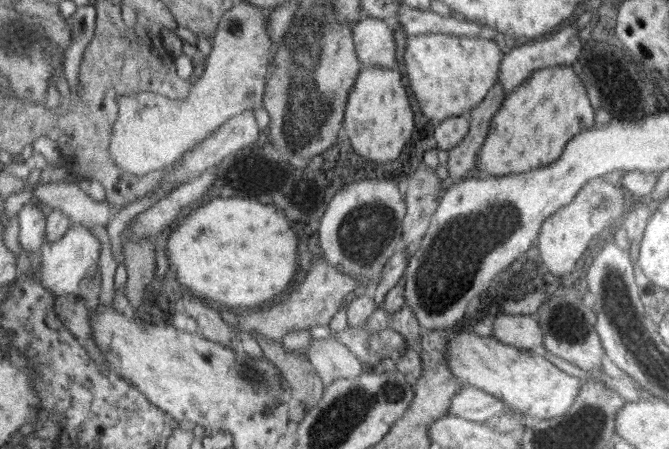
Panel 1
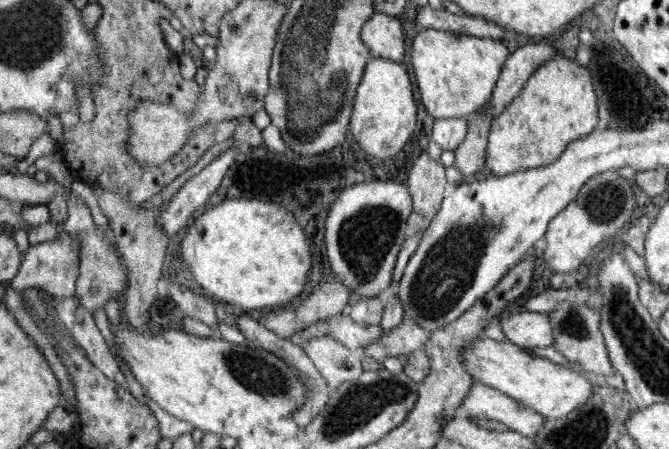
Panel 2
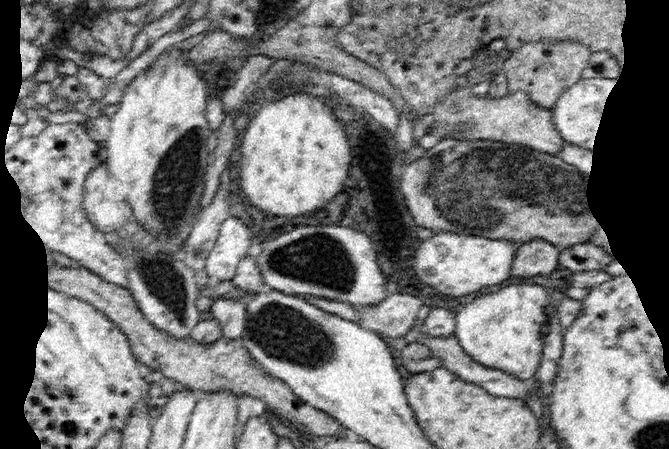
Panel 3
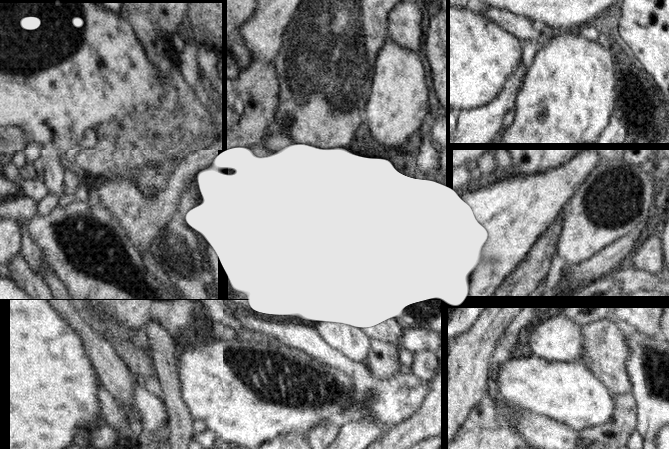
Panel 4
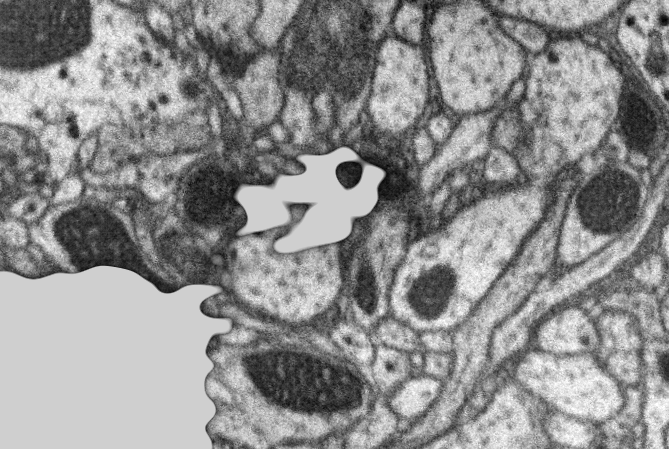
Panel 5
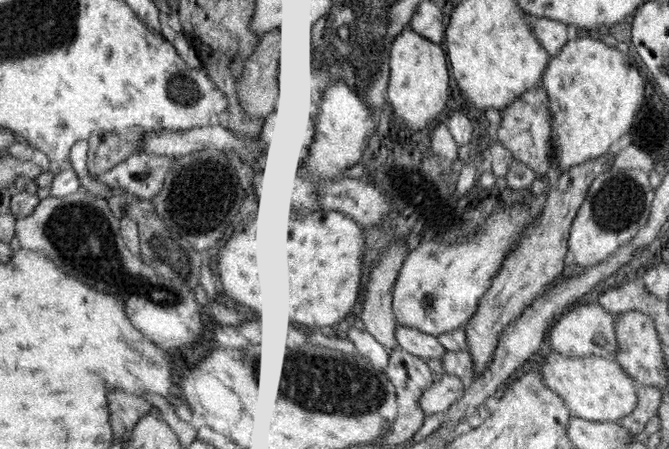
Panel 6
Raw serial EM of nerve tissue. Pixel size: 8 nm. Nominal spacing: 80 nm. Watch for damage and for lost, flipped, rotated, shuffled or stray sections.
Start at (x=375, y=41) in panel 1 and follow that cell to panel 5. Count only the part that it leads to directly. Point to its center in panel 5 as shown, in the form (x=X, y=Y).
(x=475, y=63)

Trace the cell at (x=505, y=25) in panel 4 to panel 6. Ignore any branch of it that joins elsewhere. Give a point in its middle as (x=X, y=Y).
(x=553, y=35)

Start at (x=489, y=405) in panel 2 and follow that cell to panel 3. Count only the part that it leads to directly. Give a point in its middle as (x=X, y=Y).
(x=166, y=433)

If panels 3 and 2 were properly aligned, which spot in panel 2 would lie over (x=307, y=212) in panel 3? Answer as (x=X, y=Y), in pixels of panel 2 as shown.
(x=319, y=250)

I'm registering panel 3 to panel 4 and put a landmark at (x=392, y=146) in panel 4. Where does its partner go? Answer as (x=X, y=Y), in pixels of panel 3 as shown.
(x=419, y=269)

